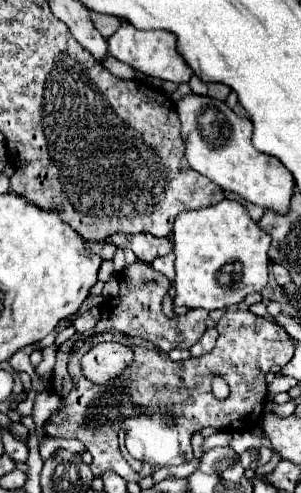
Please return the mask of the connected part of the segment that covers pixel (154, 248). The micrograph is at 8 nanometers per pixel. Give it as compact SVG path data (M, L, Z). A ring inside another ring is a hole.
M112 234L108 242L116 244L118 248L130 248L144 262L152 262L156 256L170 254L174 248L172 238L154 238L152 234Z

